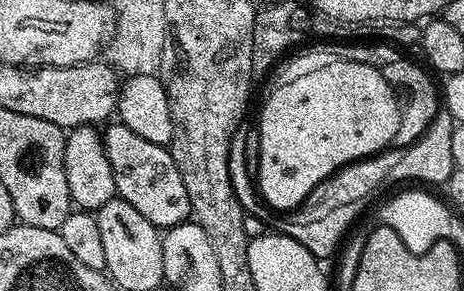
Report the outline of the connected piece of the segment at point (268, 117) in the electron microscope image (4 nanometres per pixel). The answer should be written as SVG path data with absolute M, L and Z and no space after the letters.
M325 53L319 60L313 55L310 59L299 59L297 56L297 60L298 63L286 71L286 79L276 79L274 88L262 103L262 112L256 118L259 135L257 193L268 208L282 211L278 213L293 211L317 183L344 164L387 150L393 144L400 125L398 98L379 68Z

